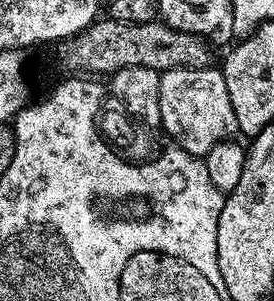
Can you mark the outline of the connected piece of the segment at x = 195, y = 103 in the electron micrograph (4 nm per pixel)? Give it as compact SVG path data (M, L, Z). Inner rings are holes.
M221 68L161 70L160 119L169 140L194 157L205 158L217 144L231 140L238 133L238 124Z

